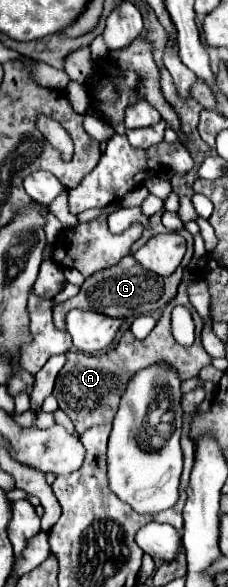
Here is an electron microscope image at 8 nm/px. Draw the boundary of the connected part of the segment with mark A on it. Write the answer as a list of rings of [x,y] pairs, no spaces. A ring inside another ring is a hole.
[[[182,283],[180,285],[180,291],[178,295],[172,299],[172,303],[164,309],[164,315],[160,317],[158,325],[154,327],[154,331],[138,341],[132,337],[130,331],[126,331],[120,339],[120,343],[116,345],[116,349],[110,349],[108,353],[102,353],[100,357],[98,355],[86,355],[86,353],[74,353],[74,351],[68,351],[66,353],[66,363],[64,367],[60,369],[60,375],[56,377],[56,385],[54,385],[54,397],[58,399],[58,405],[60,409],[72,419],[74,427],[78,433],[84,433],[86,429],[94,427],[94,425],[102,425],[102,423],[112,423],[114,419],[114,413],[118,409],[118,403],[120,403],[120,395],[124,393],[126,389],[126,381],[140,369],[152,365],[152,363],[168,363],[172,365],[180,379],[186,381],[190,377],[196,377],[198,371],[206,365],[212,363],[212,357],[204,351],[202,343],[200,343],[200,329],[202,329],[202,317],[196,313],[196,309],[190,305],[188,301],[188,295],[186,295],[186,285]],[[176,305],[184,305],[190,309],[192,313],[192,319],[194,319],[194,325],[196,325],[196,341],[194,345],[190,347],[182,347],[174,335],[172,335],[172,325],[170,325],[170,315],[172,315],[172,309]]]

